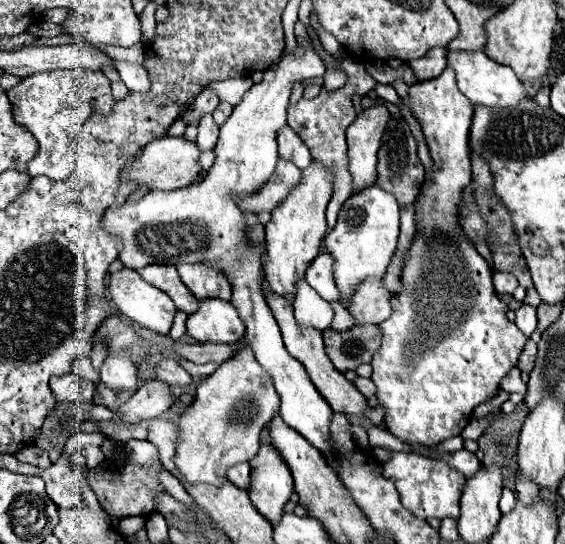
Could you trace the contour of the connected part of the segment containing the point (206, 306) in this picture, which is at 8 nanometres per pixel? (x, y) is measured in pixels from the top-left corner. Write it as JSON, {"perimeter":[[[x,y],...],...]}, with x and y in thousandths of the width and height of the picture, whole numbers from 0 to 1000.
{"perimeter":[[[361,550],[354,568],[333,583],[333,612],[354,631],[414,634],[432,619],[432,590],[407,553]]]}

